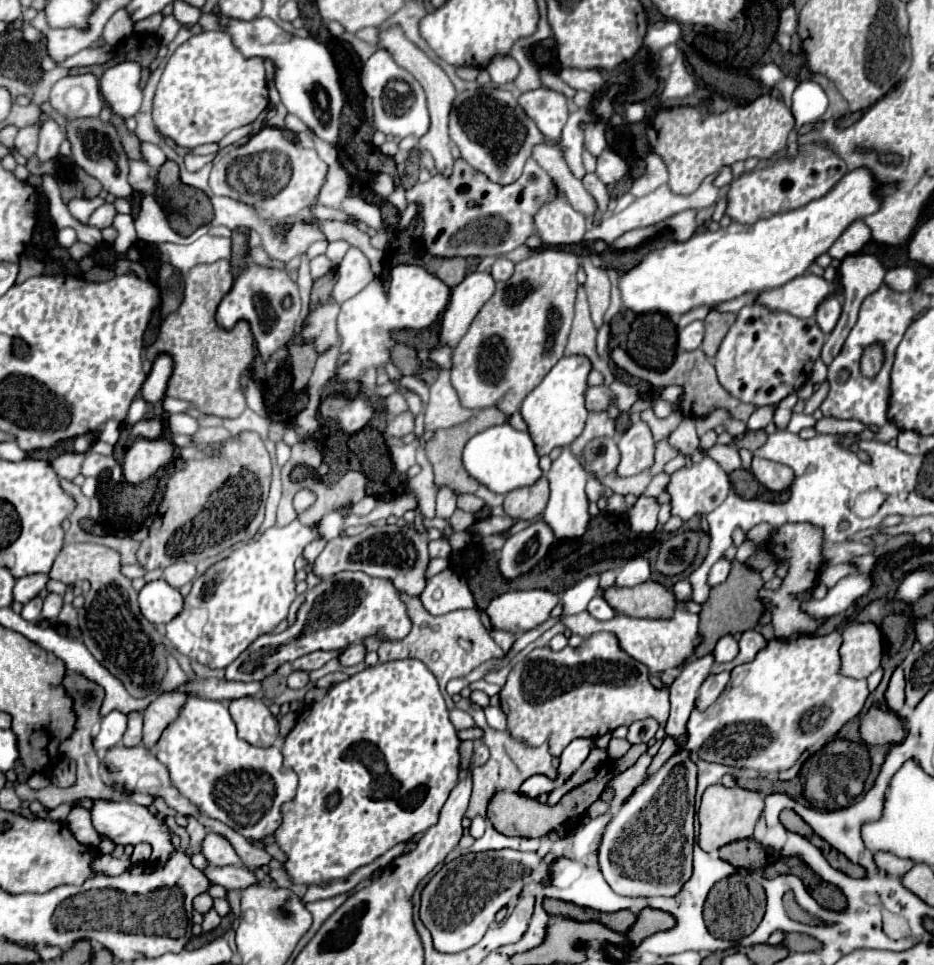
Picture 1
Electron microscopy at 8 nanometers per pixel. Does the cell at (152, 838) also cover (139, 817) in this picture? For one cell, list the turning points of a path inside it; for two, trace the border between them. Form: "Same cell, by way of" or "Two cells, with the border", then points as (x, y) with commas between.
Same cell, by way of (152, 827)

